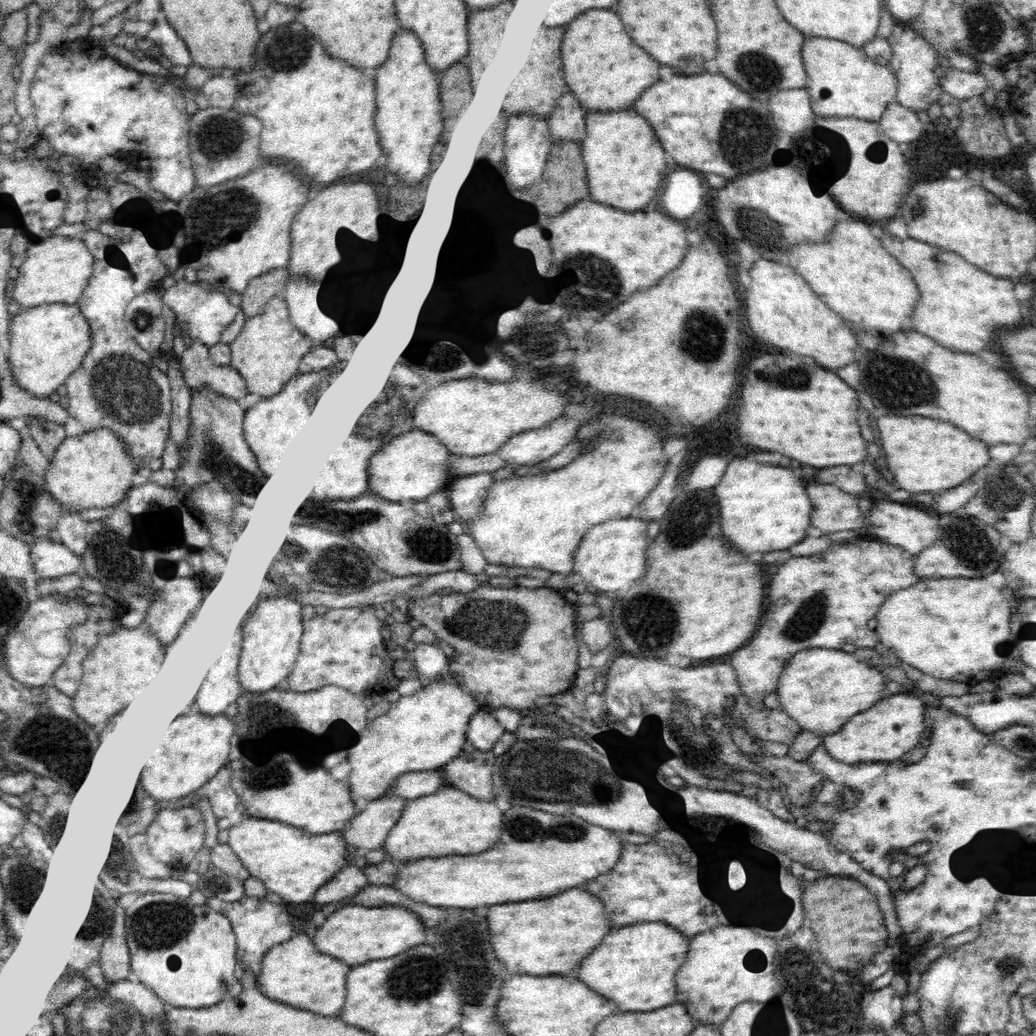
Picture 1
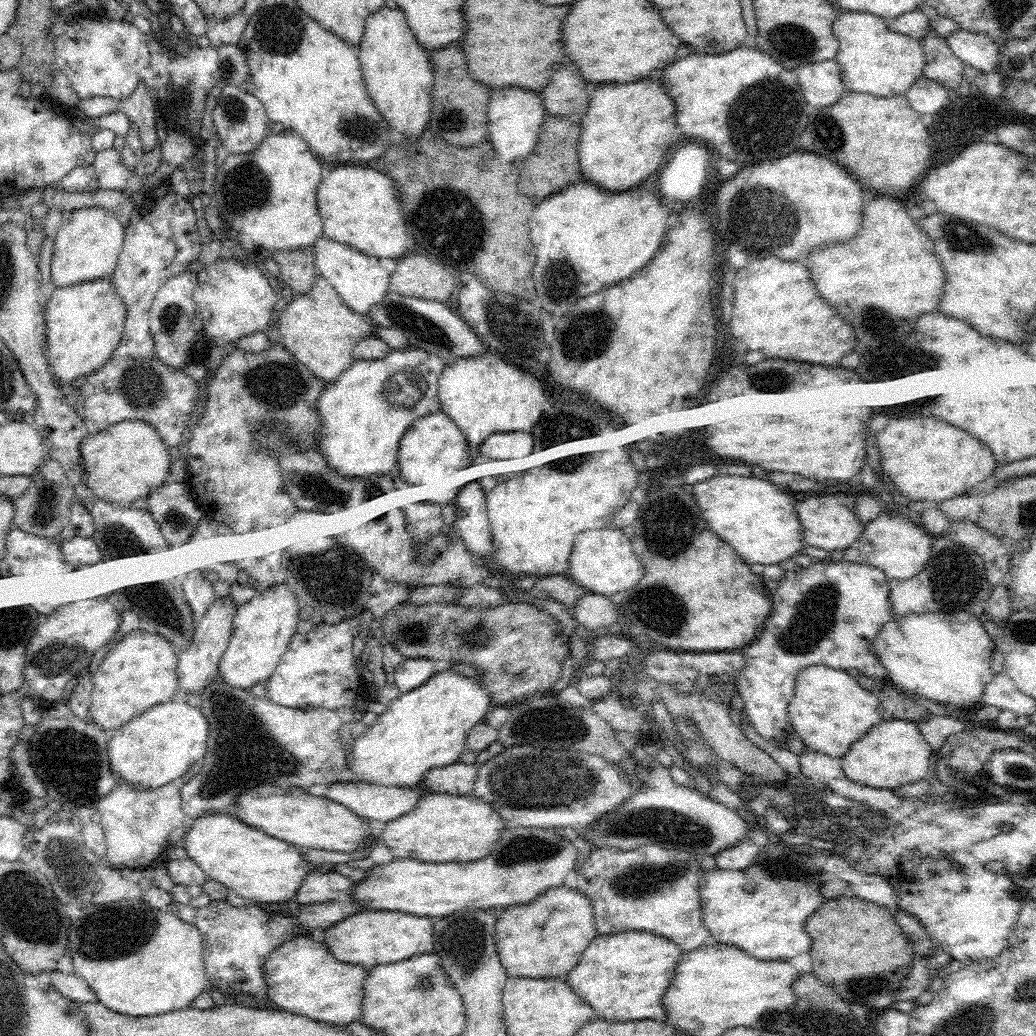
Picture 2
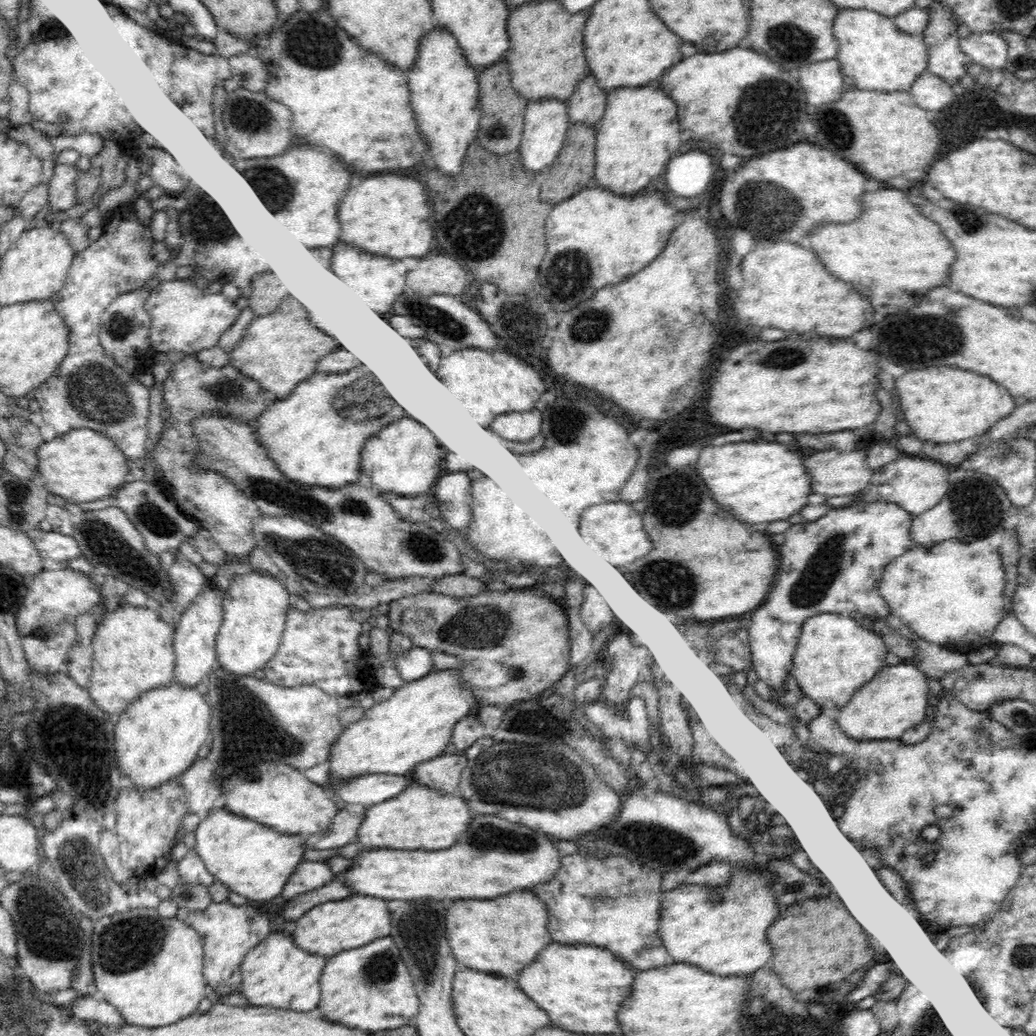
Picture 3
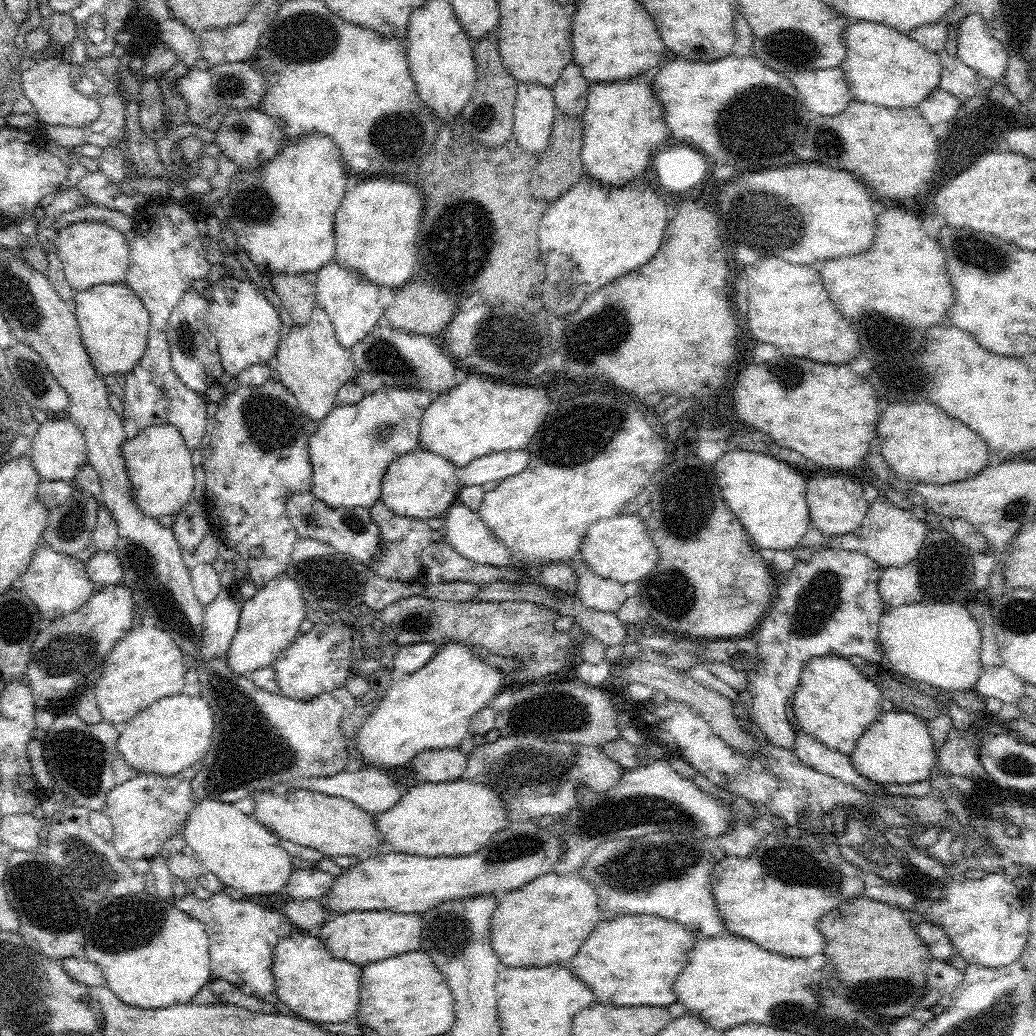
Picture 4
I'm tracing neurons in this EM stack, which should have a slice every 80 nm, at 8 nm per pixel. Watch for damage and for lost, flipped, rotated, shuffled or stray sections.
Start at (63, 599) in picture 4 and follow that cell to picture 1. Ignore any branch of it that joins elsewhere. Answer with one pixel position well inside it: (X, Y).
(10, 557)

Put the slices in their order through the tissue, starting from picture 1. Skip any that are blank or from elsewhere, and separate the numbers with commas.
1, 3, 2, 4

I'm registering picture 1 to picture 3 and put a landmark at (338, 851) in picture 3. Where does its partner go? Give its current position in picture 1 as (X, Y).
(366, 853)

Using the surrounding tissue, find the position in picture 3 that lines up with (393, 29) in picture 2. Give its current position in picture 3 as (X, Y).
(445, 40)

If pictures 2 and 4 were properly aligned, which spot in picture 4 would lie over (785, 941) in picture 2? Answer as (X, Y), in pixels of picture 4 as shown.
(794, 939)

